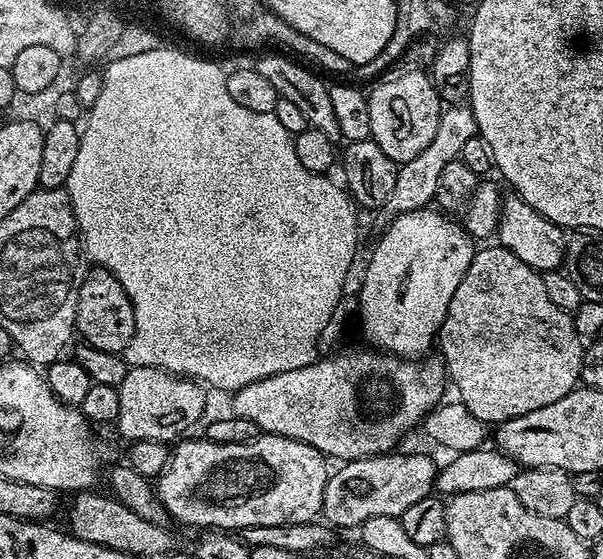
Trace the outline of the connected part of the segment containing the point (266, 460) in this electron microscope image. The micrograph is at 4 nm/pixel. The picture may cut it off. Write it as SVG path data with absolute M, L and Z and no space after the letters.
M260 434L257 441L249 445L225 445L224 443L215 443L213 440L200 437L200 439L184 438L182 441L174 444L169 458L162 471L159 472L154 480L153 486L156 493L159 494L159 500L163 502L163 508L167 510L168 516L172 520L176 519L179 523L184 523L187 527L199 527L198 529L218 529L228 533L238 532L240 527L249 525L293 525L294 523L310 523L322 512L323 494L329 474L328 460L315 447L305 445L301 441L293 441L289 437L280 435Z

